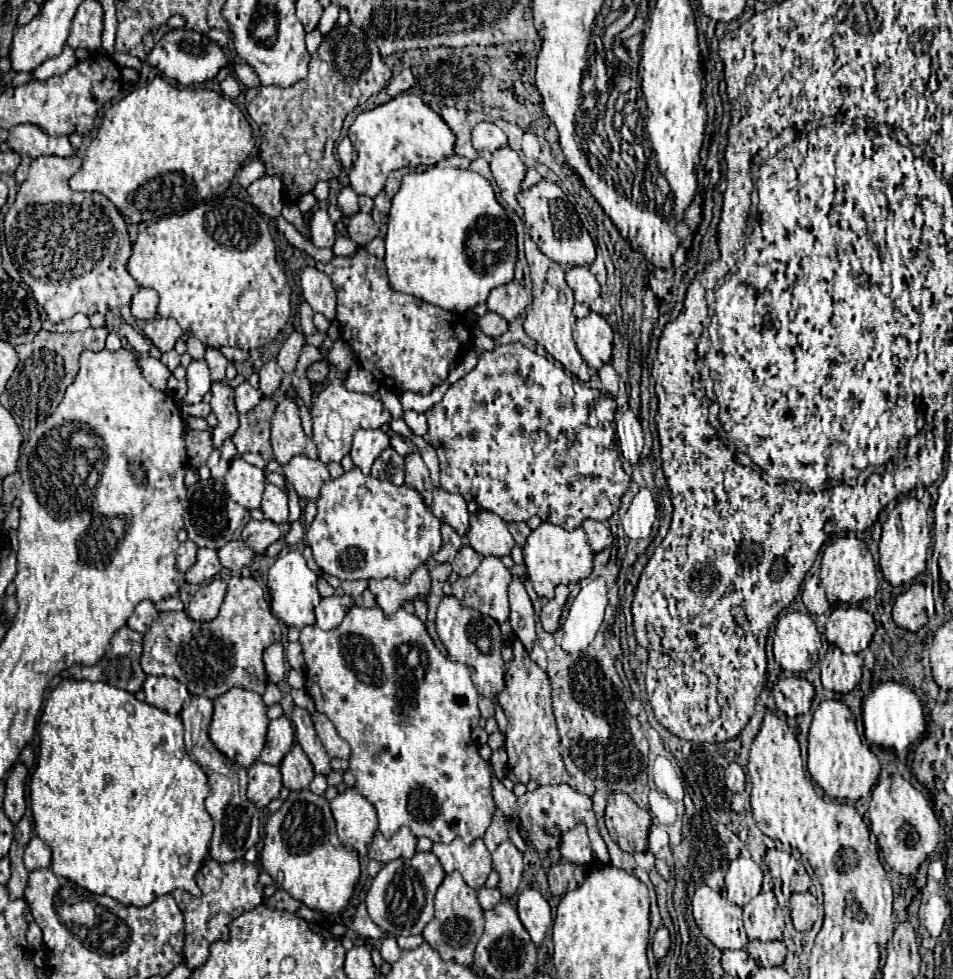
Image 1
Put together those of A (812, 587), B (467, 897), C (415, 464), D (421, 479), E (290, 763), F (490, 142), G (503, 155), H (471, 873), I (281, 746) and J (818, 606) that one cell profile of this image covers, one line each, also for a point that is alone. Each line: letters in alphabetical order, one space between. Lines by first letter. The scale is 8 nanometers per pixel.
A J
B
C D
E
F
G
H
I

